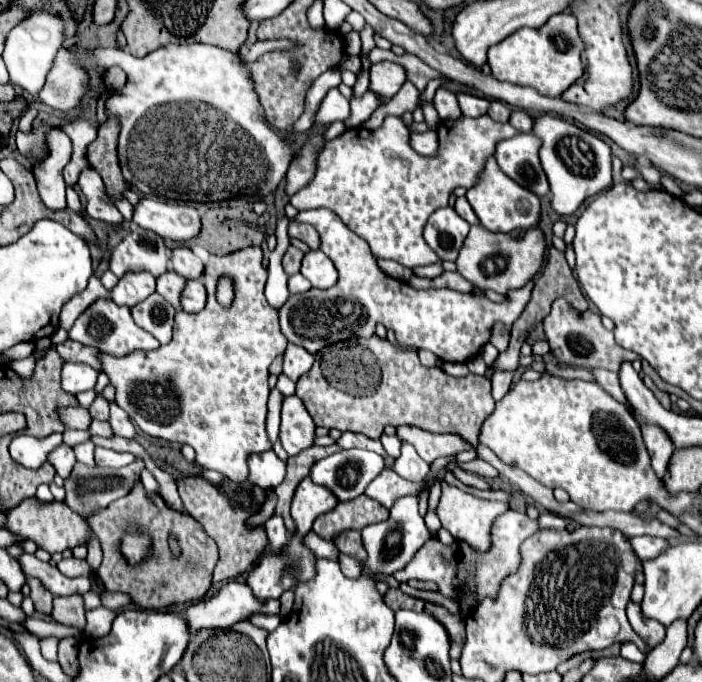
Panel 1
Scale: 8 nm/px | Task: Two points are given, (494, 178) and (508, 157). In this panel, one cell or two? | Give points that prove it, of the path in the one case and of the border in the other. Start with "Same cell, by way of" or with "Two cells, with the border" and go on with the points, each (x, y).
Two cells, with the border (494, 155), (499, 168), (509, 178), (512, 178), (519, 186), (527, 188), (527, 190), (536, 194), (540, 199)

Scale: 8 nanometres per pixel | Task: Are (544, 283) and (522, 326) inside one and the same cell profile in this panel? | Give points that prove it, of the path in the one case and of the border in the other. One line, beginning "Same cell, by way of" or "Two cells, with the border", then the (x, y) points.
Same cell, by way of (534, 307)

